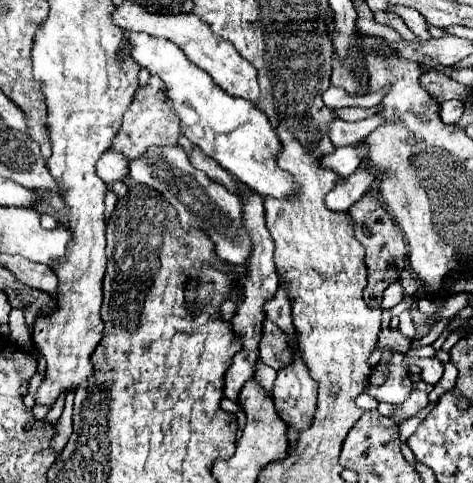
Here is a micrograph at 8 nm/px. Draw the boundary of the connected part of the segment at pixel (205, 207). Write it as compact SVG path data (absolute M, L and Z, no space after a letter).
M152 146L142 158L130 164L130 178L158 190L176 208L184 232L190 230L204 232L214 242L220 260L230 262L234 266L248 264L248 258L252 254L252 238L242 224L242 198L224 190L224 186L212 182L206 174L196 170L188 162L188 156L180 146L176 148Z

